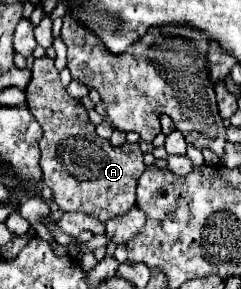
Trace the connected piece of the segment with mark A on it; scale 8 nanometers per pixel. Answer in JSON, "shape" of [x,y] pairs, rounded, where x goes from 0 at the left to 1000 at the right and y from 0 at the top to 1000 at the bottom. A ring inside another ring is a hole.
{"shape":[[[141,208],[133,277],[108,298],[108,367],[166,422],[183,464],[166,505],[166,581],[183,630],[224,657],[224,692],[266,734],[349,734],[448,768],[473,747],[531,734],[564,699],[564,623],[606,588],[573,498],[473,512],[448,484],[398,464],[357,374],[290,339],[249,291],[249,256],[224,208]]]}

